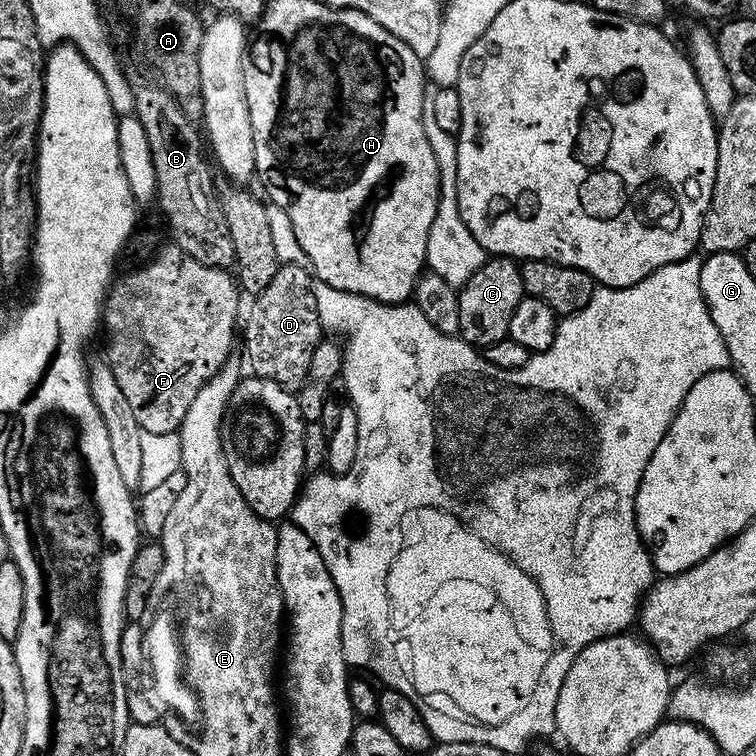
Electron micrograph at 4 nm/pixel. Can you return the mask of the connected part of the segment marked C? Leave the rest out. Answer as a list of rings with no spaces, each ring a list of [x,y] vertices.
[[[492,256],[459,289],[459,337],[477,350],[489,348],[494,342],[508,339],[510,314],[525,296],[520,264],[507,256]]]

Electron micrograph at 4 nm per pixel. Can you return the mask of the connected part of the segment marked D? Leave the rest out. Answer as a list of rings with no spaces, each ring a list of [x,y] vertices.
[[[299,263],[280,264],[274,278],[270,278],[270,286],[255,297],[253,304],[256,305],[248,321],[242,324],[244,352],[248,355],[251,371],[293,394],[299,393],[302,382],[306,382],[310,358],[314,358],[314,350],[322,339],[314,280],[307,267],[300,267],[304,266]]]

